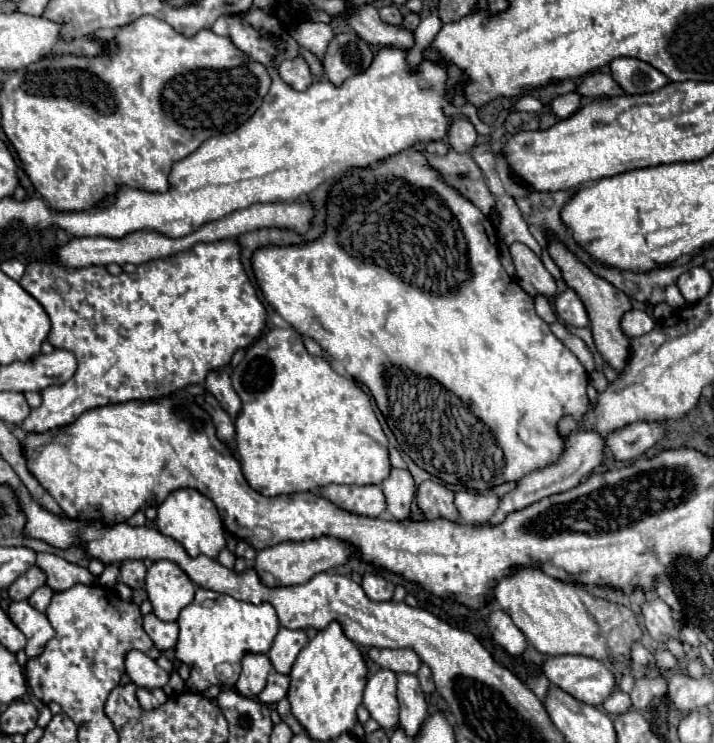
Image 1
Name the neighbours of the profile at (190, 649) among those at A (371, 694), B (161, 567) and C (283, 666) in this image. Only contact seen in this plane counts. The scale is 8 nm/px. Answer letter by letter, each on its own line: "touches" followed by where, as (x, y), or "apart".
A: apart
B: touches (188, 604)
C: touches (273, 640)

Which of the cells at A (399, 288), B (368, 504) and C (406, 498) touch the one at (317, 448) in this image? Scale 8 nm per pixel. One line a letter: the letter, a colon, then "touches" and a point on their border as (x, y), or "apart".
A: touches (297, 331)
B: touches (349, 484)
C: touches (386, 477)

